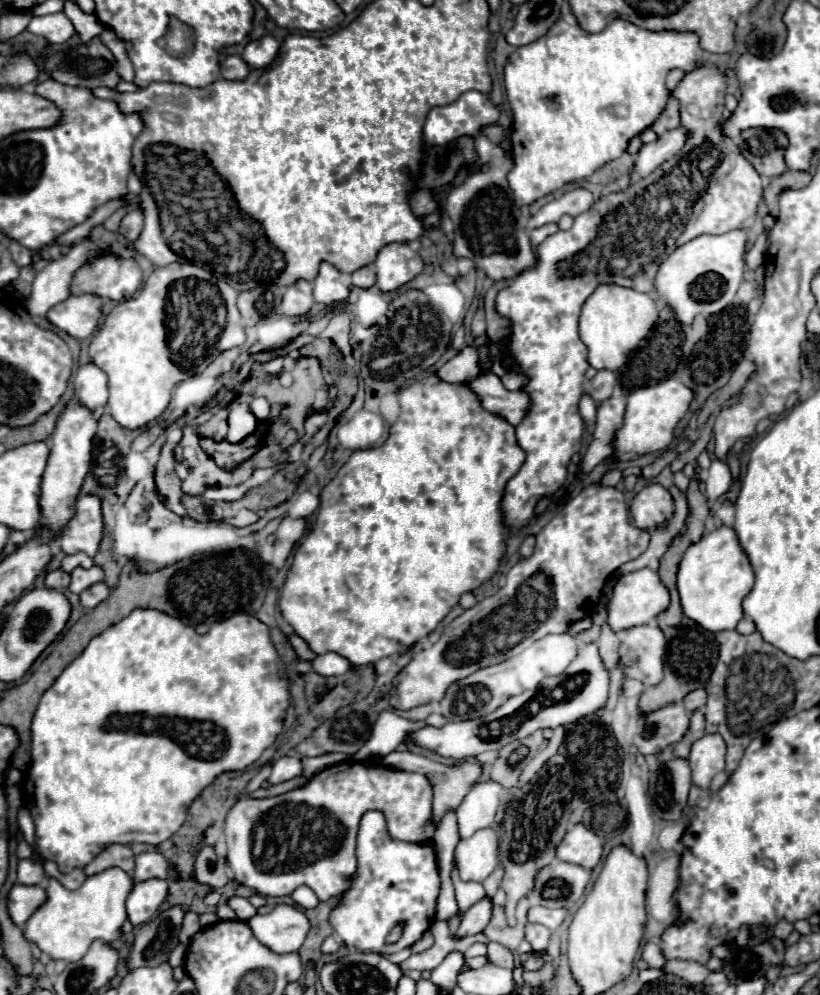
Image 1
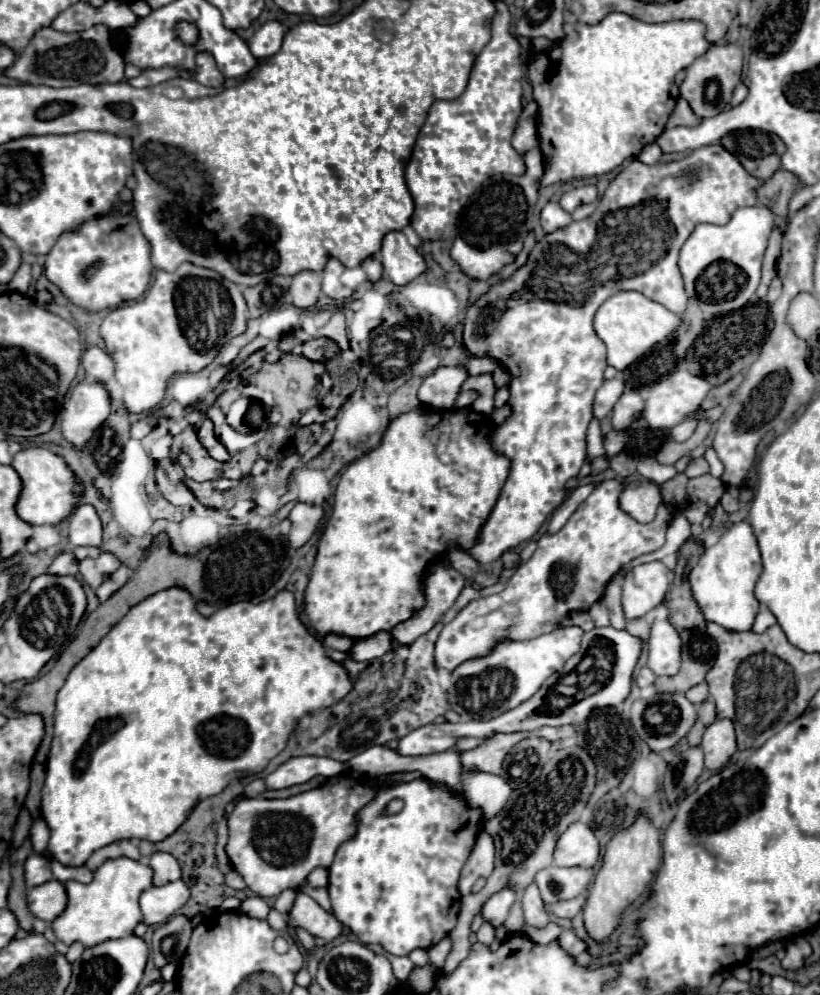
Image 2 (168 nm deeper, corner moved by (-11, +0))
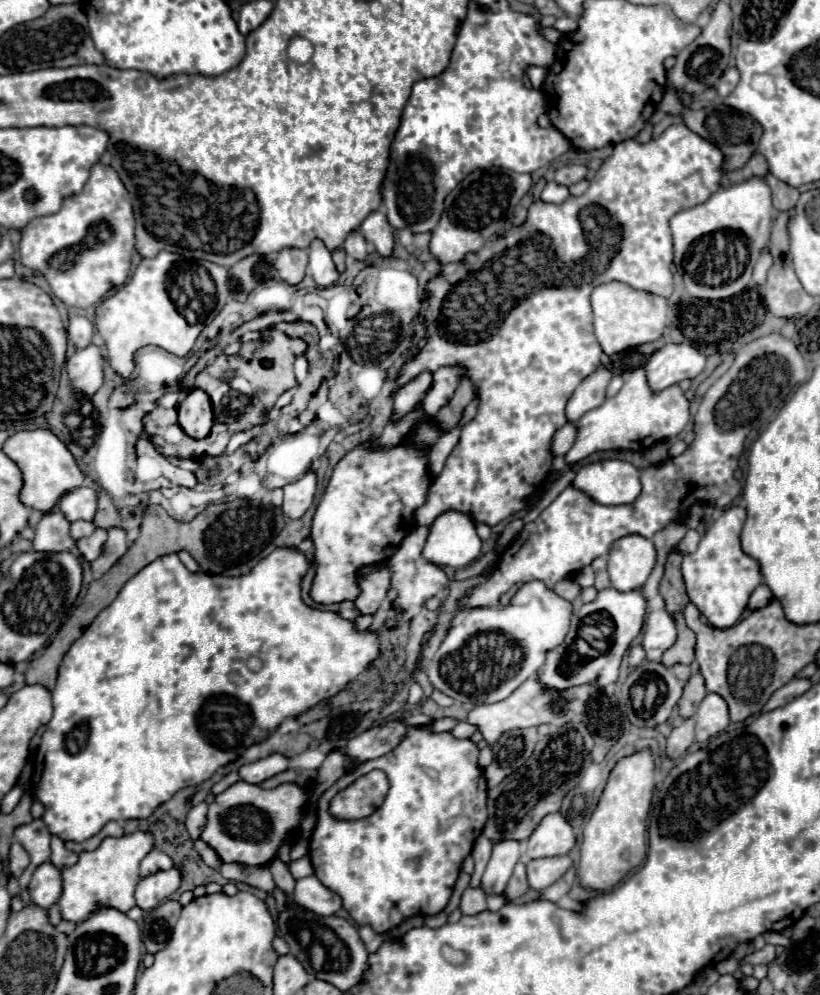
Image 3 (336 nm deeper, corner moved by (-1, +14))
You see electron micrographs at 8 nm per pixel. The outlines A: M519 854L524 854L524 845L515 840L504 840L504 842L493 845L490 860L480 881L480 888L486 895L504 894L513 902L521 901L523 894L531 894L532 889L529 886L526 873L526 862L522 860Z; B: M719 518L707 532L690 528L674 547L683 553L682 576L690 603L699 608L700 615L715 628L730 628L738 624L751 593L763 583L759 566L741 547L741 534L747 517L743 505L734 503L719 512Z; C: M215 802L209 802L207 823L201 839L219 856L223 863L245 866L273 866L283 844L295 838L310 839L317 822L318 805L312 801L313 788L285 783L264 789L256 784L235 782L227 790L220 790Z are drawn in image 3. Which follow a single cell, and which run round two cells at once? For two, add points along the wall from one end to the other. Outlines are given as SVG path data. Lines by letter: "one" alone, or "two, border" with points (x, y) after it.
A: two, border (521, 860), (513, 867), (504, 887), (504, 893)
B: two, border (703, 532), (696, 547), (692, 551), (683, 554)
C: one

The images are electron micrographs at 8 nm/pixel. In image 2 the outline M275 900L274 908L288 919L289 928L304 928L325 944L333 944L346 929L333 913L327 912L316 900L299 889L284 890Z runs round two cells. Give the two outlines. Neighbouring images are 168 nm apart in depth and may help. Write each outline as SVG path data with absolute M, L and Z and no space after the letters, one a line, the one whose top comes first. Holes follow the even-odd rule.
M299 889L284 890L282 894L278 894L275 898L276 901L274 908L287 918L292 910L293 904L295 903L295 899L297 899L299 892Z
M301 891L287 919L289 928L304 928L314 938L322 939L325 944L333 944L346 929L333 913L327 912L316 900Z

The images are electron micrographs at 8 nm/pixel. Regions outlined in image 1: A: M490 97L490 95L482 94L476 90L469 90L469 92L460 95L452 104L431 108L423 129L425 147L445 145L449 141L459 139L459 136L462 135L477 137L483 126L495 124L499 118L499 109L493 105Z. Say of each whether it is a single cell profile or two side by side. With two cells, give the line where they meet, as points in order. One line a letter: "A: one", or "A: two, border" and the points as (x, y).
A: one

